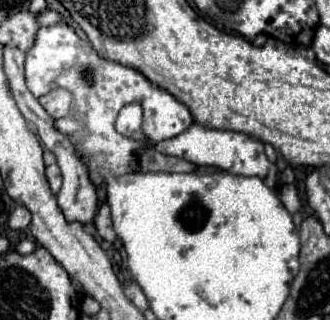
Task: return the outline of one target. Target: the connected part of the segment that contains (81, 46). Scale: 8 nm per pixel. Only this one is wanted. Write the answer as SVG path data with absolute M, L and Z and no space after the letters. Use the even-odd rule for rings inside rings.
M70 25L40 27L34 47L26 53L26 85L36 99L58 87L68 87L68 91L72 91L74 95L72 115L80 121L80 129L66 136L81 157L102 153L106 157L104 163L104 167L108 167L106 171L114 175L138 171L138 161L134 151L142 147L140 141L126 139L114 129L114 119L124 105L130 103L142 105L144 135L148 137L150 143L172 139L180 135L184 129L188 129L194 121L186 105L182 105L168 91L154 87L136 69L98 57L98 53L86 41L82 41ZM92 85L96 85L96 89L92 89Z

